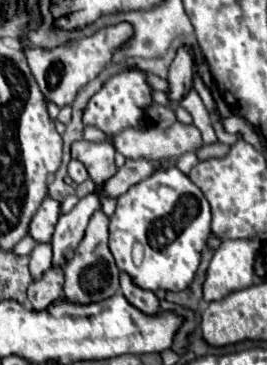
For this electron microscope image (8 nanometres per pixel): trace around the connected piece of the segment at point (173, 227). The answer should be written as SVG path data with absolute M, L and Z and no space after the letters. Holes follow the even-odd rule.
M169 168L151 174L117 198L117 208L109 222L109 250L119 270L127 272L143 290L181 292L193 282L209 234L209 202L185 174ZM135 244L143 246L143 262L139 266L131 258Z

